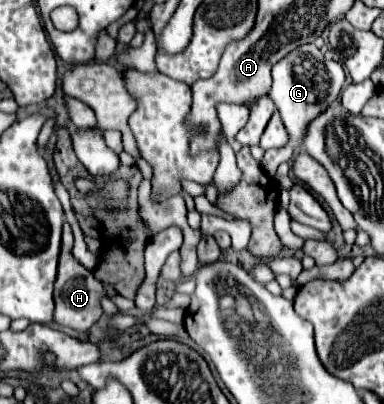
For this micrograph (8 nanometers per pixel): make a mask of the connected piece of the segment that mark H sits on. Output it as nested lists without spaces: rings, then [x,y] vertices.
[[[64,223],[62,230],[62,251],[60,251],[60,263],[58,263],[58,279],[54,285],[54,301],[56,301],[56,309],[54,309],[54,323],[76,329],[78,333],[86,333],[100,317],[102,317],[102,307],[100,307],[100,299],[106,295],[102,283],[86,269],[82,267],[74,257],[72,257],[72,243],[74,243],[74,235],[72,235],[72,227],[70,223]]]

